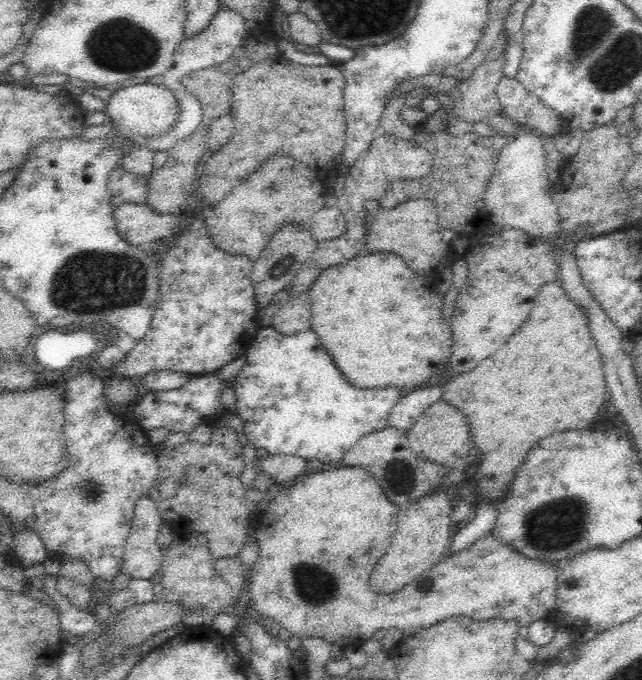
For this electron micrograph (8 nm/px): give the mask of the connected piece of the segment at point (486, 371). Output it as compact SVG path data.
M558 281L548 282L538 290L530 316L522 322L520 330L516 330L504 348L485 358L474 370L454 376L442 387L442 400L464 412L470 420L472 442L482 452L482 462L474 474L478 488L475 493L492 500L492 503L506 494L508 484L514 478L514 470L524 462L528 450L540 438L568 428L590 427L596 421L602 402L605 402L604 394L608 396L602 360L590 334L587 314L568 297L568 292L562 289Z

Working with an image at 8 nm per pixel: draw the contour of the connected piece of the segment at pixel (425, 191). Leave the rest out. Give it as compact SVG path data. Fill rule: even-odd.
M423 125L416 129L418 132L413 140L433 156L432 170L419 179L400 179L389 184L385 195L378 200L378 208L374 214L381 209L391 209L406 200L427 198L433 200L437 206L442 229L453 230L459 236L478 235L490 223L491 216L484 202L485 192L501 150L509 143L510 138L502 133L486 137L474 132L452 137L446 131L425 132Z

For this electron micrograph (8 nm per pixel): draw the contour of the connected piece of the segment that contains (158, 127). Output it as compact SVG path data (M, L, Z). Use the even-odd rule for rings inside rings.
M150 83L134 84L125 88L120 88L112 92L111 97L106 103L106 113L114 123L122 124L132 131L132 135L140 137L155 137L163 135L175 125L180 114L180 105L175 94L164 85L154 85Z

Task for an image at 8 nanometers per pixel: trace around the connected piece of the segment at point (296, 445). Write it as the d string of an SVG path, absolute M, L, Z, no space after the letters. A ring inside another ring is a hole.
M273 327L261 328L244 354L245 364L235 376L237 409L234 413L244 421L247 442L265 448L269 454L296 455L307 461L317 458L320 463L333 467L365 434L389 426L392 408L404 392L393 386L375 389L352 386L312 330L282 335Z

